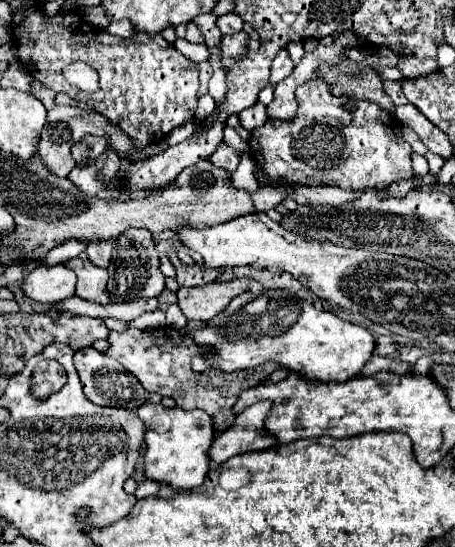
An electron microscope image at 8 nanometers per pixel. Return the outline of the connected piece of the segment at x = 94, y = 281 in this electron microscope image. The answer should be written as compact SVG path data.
M74 257L64 261L66 267L70 267L78 275L78 285L76 285L76 295L82 299L90 301L110 301L108 297L108 271L106 269L96 269L88 257Z

